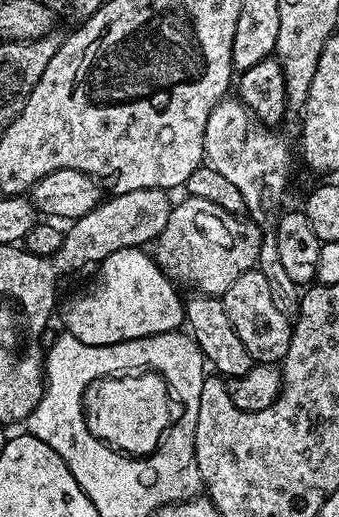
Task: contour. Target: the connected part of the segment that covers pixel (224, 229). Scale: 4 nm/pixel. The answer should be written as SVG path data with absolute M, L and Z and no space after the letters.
M190 196L184 199L172 205L169 224L153 243L155 263L180 287L191 286L187 288L200 294L221 296L237 276L256 269L263 231L257 223L225 212L225 208L209 204L209 200Z

